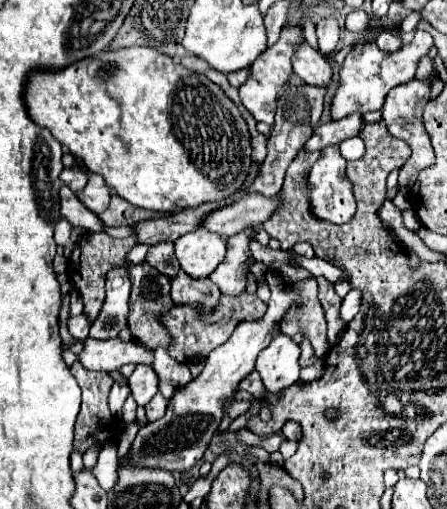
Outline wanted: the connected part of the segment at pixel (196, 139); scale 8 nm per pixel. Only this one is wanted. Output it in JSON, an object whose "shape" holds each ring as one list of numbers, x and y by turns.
{"shape":[[128,46,120,50,110,50,104,52,96,58,86,58,80,60,78,64,72,64,70,68,64,68,64,72,34,72,30,78,30,84,26,86,26,104,28,112,38,124,50,128,54,138,64,144,92,174,100,174,110,188,114,188,124,200,128,200,132,206,146,208,146,210,156,210,156,212,166,212,174,214,178,210,186,208,196,208,204,202,216,202,222,198,232,196,238,192,250,174,252,166,252,144,250,144,250,132,246,126,246,120,242,118,238,106,224,94,220,86,216,86,212,80,208,80,204,74,198,74,194,70,184,68,182,64,174,62,170,56,158,54,154,48,146,46]]}

